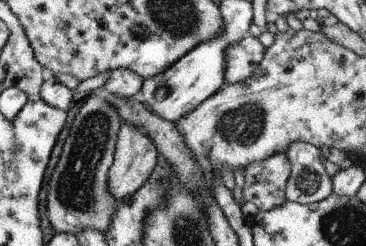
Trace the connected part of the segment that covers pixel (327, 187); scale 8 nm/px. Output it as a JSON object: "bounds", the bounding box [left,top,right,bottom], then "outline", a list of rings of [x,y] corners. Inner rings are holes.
{"bounds":[285,140,332,204],"outline":[[[295,140],[286,154],[291,162],[291,174],[285,189],[286,200],[311,204],[331,196],[332,177],[327,175],[316,146]]]}

